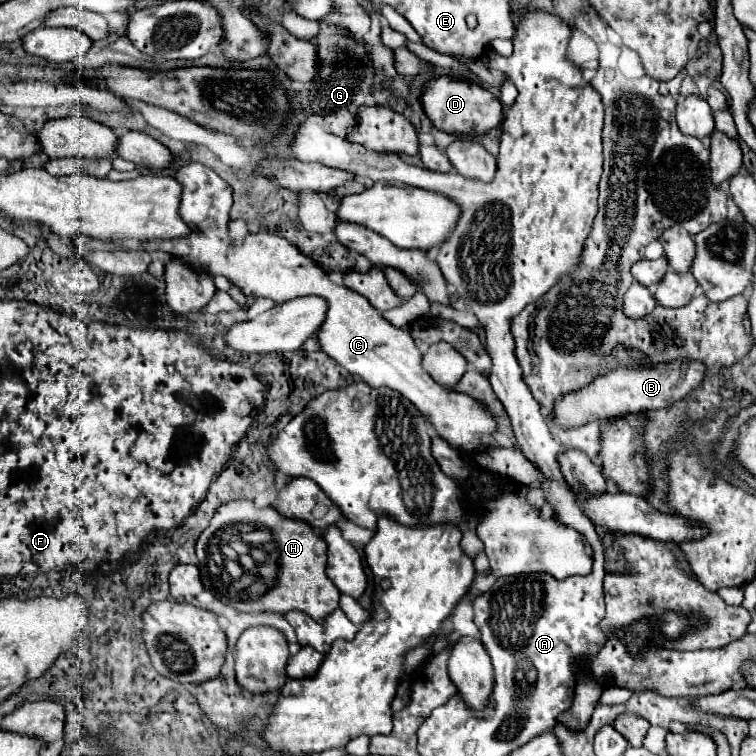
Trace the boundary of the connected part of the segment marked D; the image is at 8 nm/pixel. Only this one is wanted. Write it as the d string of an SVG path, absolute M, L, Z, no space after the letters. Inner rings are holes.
M448 75L426 81L420 91L420 103L436 129L442 129L446 133L486 133L502 121L502 103L488 89L468 80L452 79Z

